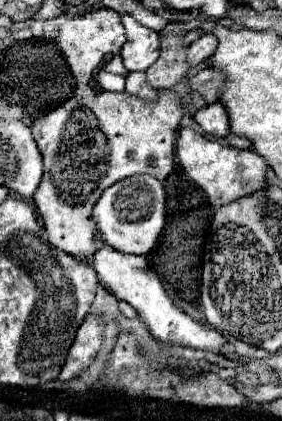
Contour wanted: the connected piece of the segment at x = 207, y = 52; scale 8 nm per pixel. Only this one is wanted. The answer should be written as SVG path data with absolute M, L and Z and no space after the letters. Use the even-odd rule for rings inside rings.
M206 33L202 37L198 37L190 47L188 47L188 63L190 67L196 67L198 63L206 61L208 57L212 57L212 53L218 47L218 39L212 33Z

